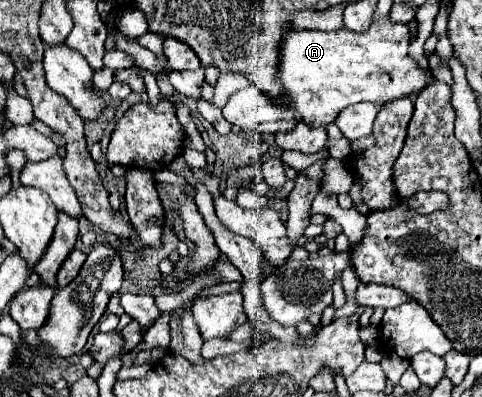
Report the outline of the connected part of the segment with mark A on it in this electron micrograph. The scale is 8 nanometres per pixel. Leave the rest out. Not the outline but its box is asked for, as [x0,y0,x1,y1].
[279,16,431,128]

